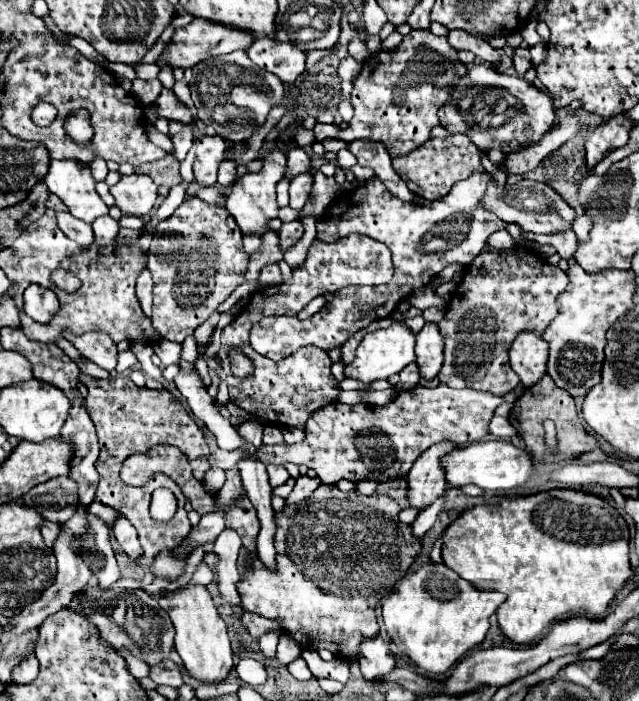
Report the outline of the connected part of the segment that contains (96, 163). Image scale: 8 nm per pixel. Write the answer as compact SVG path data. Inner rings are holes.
M95 158L95 160L93 160L89 166L92 172L92 176L96 181L105 180L109 170L103 158Z

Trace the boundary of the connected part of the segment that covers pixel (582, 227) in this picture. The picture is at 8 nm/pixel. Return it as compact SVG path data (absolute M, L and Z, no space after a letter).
M583 214L583 216L579 216L579 218L575 218L573 222L571 222L571 230L577 234L577 238L579 240L587 240L589 238L589 230L591 230L591 222L589 222L589 218L587 218L587 214Z

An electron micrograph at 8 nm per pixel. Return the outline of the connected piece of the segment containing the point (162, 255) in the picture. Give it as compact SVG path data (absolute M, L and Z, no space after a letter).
M199 198L185 200L171 218L157 226L147 254L147 268L153 276L151 324L159 336L181 344L245 282L249 254L241 238L239 226L225 208L205 204Z

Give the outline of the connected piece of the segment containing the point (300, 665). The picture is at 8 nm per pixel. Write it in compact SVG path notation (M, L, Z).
M297 658L297 660L289 666L289 672L291 672L291 676L297 678L297 680L311 680L311 678L313 678L313 674L311 674L311 670L307 668L307 664L305 664L303 658Z

